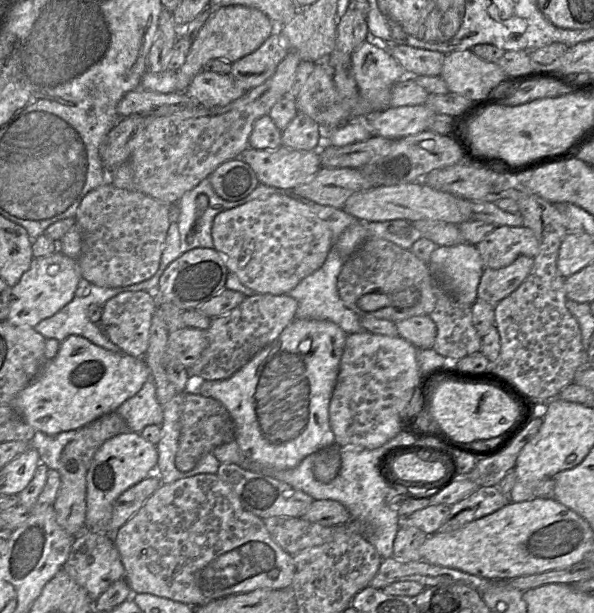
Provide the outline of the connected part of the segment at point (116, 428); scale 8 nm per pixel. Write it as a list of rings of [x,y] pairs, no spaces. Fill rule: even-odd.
[[[113,411],[99,417],[98,419],[77,430],[75,438],[70,441],[63,449],[61,457],[59,459],[58,471],[60,476],[60,488],[58,489],[56,500],[53,503],[53,508],[56,513],[58,524],[69,534],[77,536],[84,530],[86,515],[86,477],[95,453],[108,439],[126,431],[128,431],[126,421],[117,412]]]

